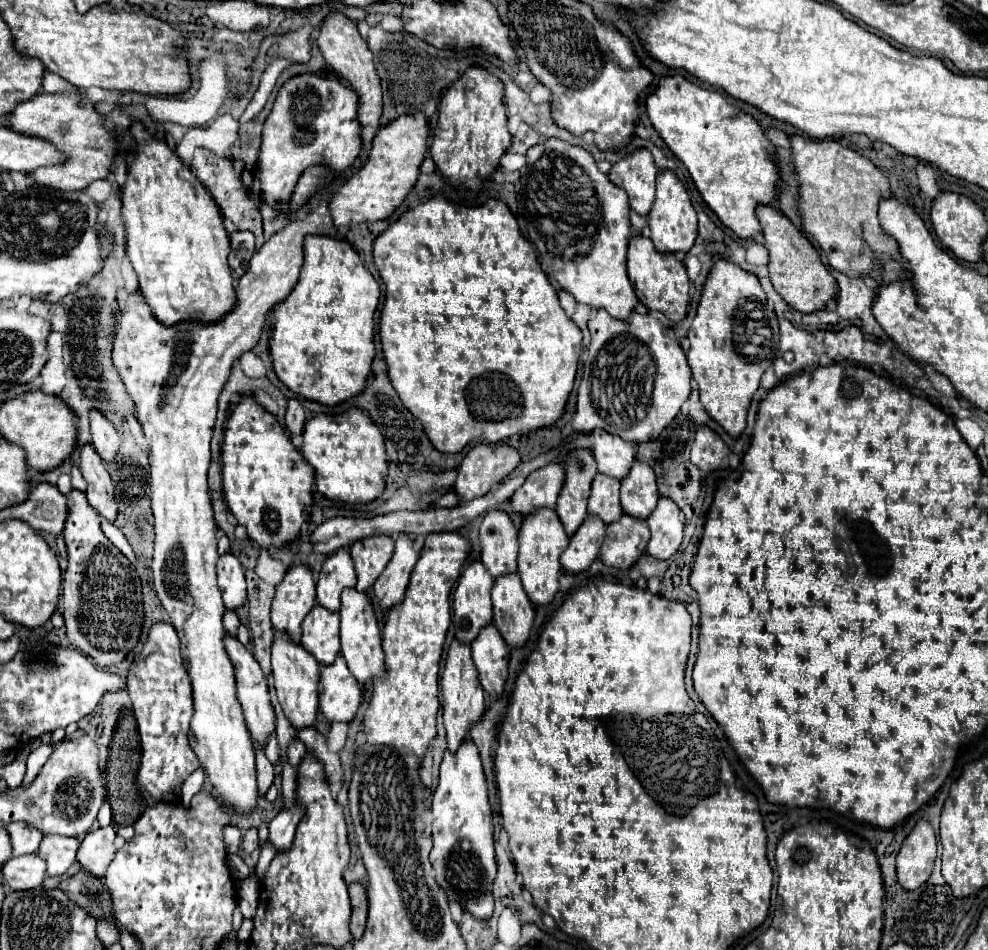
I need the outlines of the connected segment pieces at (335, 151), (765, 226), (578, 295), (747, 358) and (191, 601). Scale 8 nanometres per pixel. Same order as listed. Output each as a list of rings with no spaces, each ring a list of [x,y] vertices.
[[[300,74],[290,78],[280,88],[262,130],[256,168],[266,204],[270,204],[278,212],[288,212],[292,190],[296,188],[298,178],[306,168],[322,164],[334,176],[338,176],[356,162],[360,144],[358,98],[350,86],[346,86],[336,76]]]
[[[758,206],[758,220],[762,224],[762,234],[770,250],[770,280],[776,292],[798,312],[816,312],[822,310],[830,300],[836,298],[838,286],[834,276],[822,264],[818,250],[810,244],[808,238],[774,206]]]
[[[554,140],[550,146],[554,148],[532,146],[526,154],[526,166],[520,172],[518,218],[522,232],[536,248],[542,270],[556,282],[560,290],[570,292],[576,302],[588,304],[592,308],[604,308],[612,318],[624,320],[638,304],[626,274],[626,250],[632,234],[628,196],[598,170],[592,154],[584,148],[570,146],[562,140]]]
[[[718,260],[706,278],[688,340],[688,366],[698,382],[704,410],[732,438],[738,438],[746,428],[752,396],[760,386],[762,374],[772,366],[780,340],[776,314],[768,310],[758,278],[732,262]]]
[[[324,190],[312,200],[314,210],[304,214],[306,218],[292,220],[284,230],[276,232],[264,246],[252,256],[248,272],[240,278],[240,284],[236,288],[238,302],[232,314],[222,318],[216,324],[200,324],[200,322],[180,322],[176,326],[160,326],[160,322],[152,316],[148,304],[144,302],[142,294],[130,294],[124,310],[116,314],[116,338],[114,338],[114,350],[112,360],[118,368],[126,390],[130,392],[136,410],[138,410],[138,422],[142,426],[142,432],[146,440],[150,442],[152,454],[150,454],[150,466],[152,466],[152,512],[154,512],[154,560],[152,560],[152,576],[154,576],[154,590],[164,606],[164,610],[172,618],[172,626],[176,628],[180,636],[180,652],[184,668],[188,668],[190,680],[192,680],[192,700],[194,700],[194,716],[188,730],[188,742],[198,756],[204,772],[208,774],[210,782],[218,790],[220,798],[226,806],[230,806],[236,812],[248,814],[256,800],[258,800],[258,786],[256,786],[256,766],[254,766],[254,746],[250,740],[250,734],[246,730],[246,722],[242,716],[242,708],[236,698],[236,682],[234,682],[234,666],[228,658],[228,652],[224,648],[224,602],[222,594],[216,584],[216,522],[212,514],[210,504],[210,490],[206,482],[206,472],[210,466],[210,438],[212,428],[216,422],[218,412],[218,396],[230,376],[232,364],[248,350],[252,350],[264,330],[266,314],[280,304],[288,292],[298,282],[298,274],[304,262],[304,238],[308,234],[320,234],[320,236],[336,236],[338,228],[332,226],[332,216],[328,210],[332,192]]]

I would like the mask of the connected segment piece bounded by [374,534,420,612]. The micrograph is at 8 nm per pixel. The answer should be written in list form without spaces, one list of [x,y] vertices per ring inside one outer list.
[[[400,534],[394,546],[394,556],[374,582],[374,598],[384,612],[392,610],[404,600],[410,572],[418,562],[420,552],[414,550],[414,542],[408,534]]]

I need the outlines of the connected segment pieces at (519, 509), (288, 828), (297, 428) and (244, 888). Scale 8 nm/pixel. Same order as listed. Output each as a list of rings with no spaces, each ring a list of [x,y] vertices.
[[[548,464],[536,472],[532,472],[522,488],[514,492],[510,498],[512,512],[516,512],[520,518],[532,516],[538,508],[556,508],[558,494],[564,486],[566,472],[560,464]]]
[[[296,804],[292,808],[286,808],[286,810],[280,810],[276,814],[276,818],[270,822],[270,840],[274,842],[276,850],[282,852],[286,848],[290,848],[292,844],[292,836],[294,836],[294,830],[300,822],[300,818],[304,816],[304,806]]]
[[[288,400],[288,410],[286,410],[286,418],[284,418],[286,428],[292,434],[302,434],[304,422],[306,422],[306,410],[302,408],[302,404],[298,400]]]
[[[252,868],[250,876],[240,884],[240,892],[238,892],[238,906],[244,918],[252,918],[258,906],[258,876],[256,876],[256,868]]]

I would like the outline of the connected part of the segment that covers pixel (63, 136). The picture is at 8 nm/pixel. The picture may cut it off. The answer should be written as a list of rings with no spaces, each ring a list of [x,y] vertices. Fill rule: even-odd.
[[[82,90],[54,94],[40,92],[34,98],[18,104],[16,110],[10,114],[10,120],[10,126],[14,130],[40,136],[68,154],[68,160],[64,164],[38,168],[36,172],[32,172],[34,180],[44,186],[54,186],[58,190],[84,190],[90,182],[108,176],[118,154],[116,132],[104,128],[104,118],[96,112],[94,104],[82,94]]]

